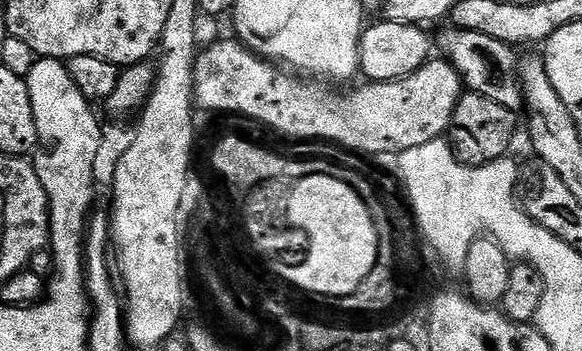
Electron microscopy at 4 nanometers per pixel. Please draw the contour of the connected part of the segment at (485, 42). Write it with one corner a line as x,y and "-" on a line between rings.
449,29
439,39
439,51
461,74
464,86
474,95
482,95
495,105
503,105
503,109
517,113
522,110
521,73
519,55
514,48
503,41
495,41
495,37
487,37
487,33
471,33
460,29

